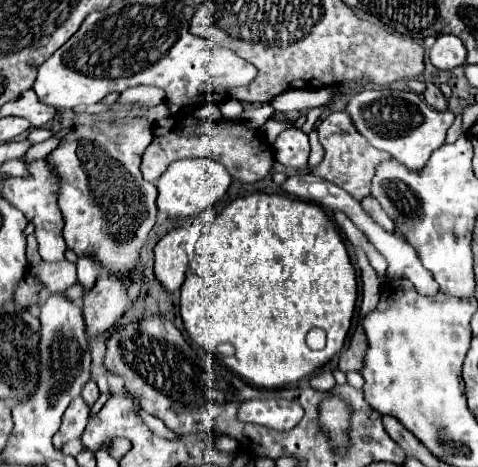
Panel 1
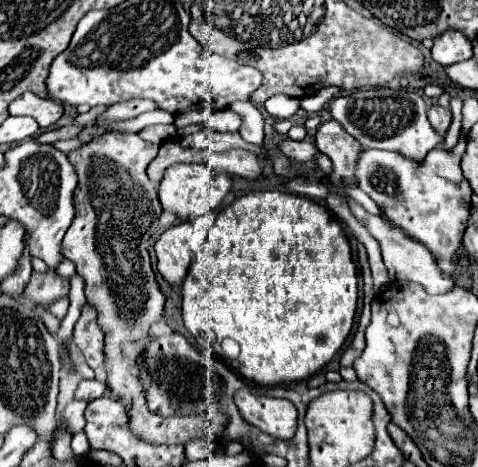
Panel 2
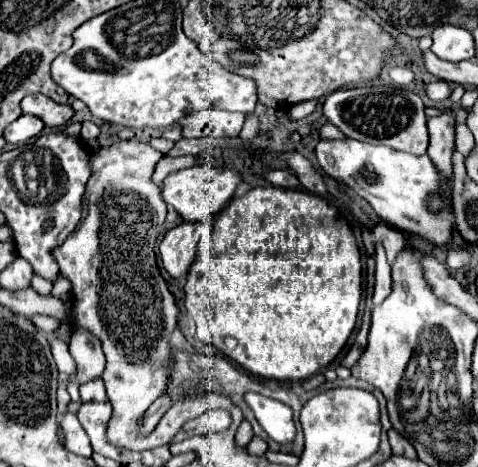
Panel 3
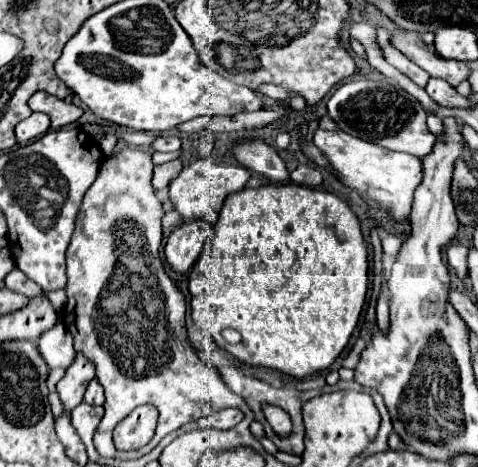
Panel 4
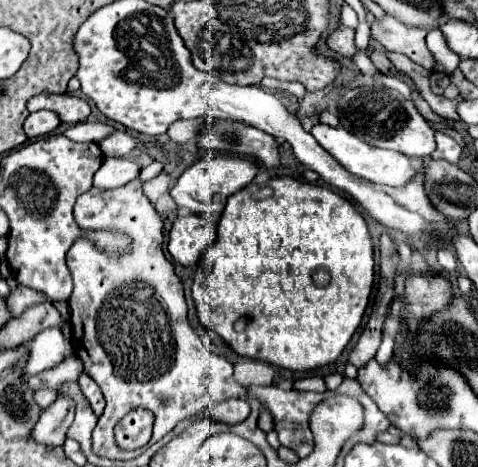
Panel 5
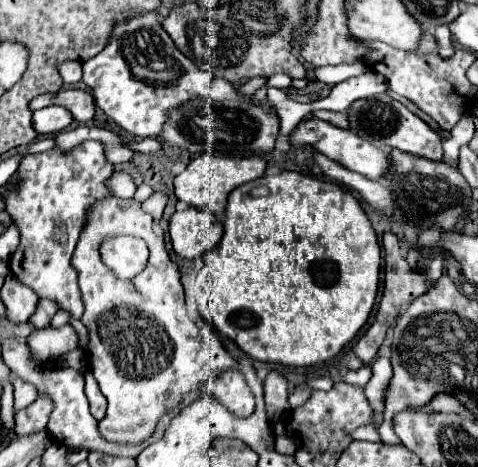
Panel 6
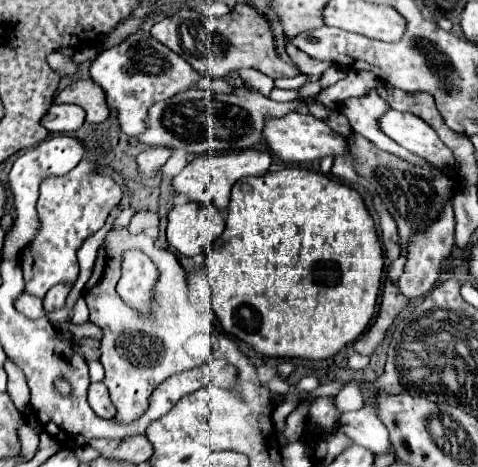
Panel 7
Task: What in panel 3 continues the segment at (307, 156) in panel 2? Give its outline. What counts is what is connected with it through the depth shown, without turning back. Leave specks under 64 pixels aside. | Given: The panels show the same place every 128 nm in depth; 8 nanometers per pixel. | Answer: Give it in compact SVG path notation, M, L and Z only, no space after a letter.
M320 140L316 146L316 158L322 170L342 184L350 186L356 194L370 202L376 214L392 224L402 228L408 234L422 236L436 246L446 246L452 240L452 208L446 208L440 214L432 214L426 208L426 196L440 192L444 178L436 172L432 160L424 156L412 156L406 152L392 150L388 146L372 146L360 140Z

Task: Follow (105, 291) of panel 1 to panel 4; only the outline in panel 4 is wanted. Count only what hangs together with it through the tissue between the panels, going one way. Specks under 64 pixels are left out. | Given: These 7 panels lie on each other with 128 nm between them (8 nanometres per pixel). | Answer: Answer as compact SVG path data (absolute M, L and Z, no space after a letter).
M76 356L76 360L72 362L72 366L66 370L66 376L58 382L56 392L60 396L62 402L62 416L70 414L74 410L74 406L78 406L82 402L82 396L86 392L86 384L88 380L94 378L94 364L84 360L84 356Z

